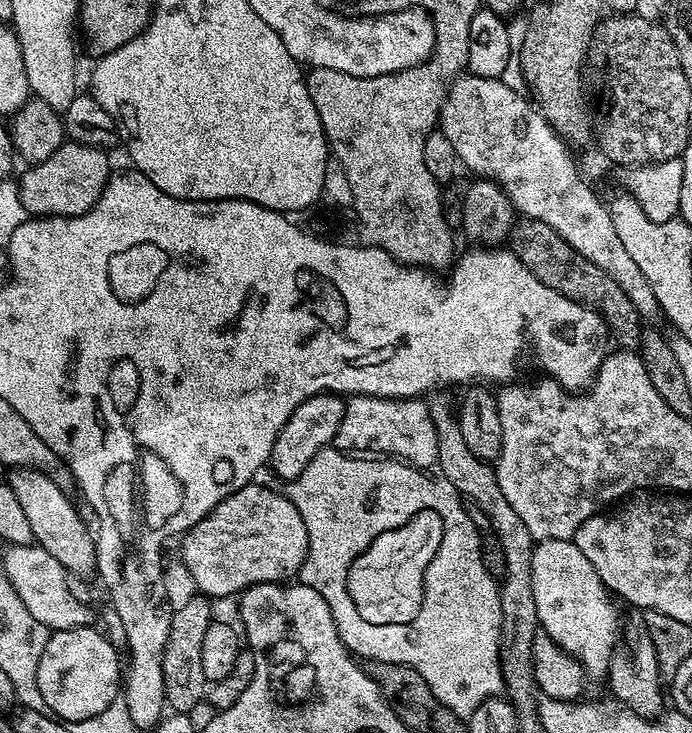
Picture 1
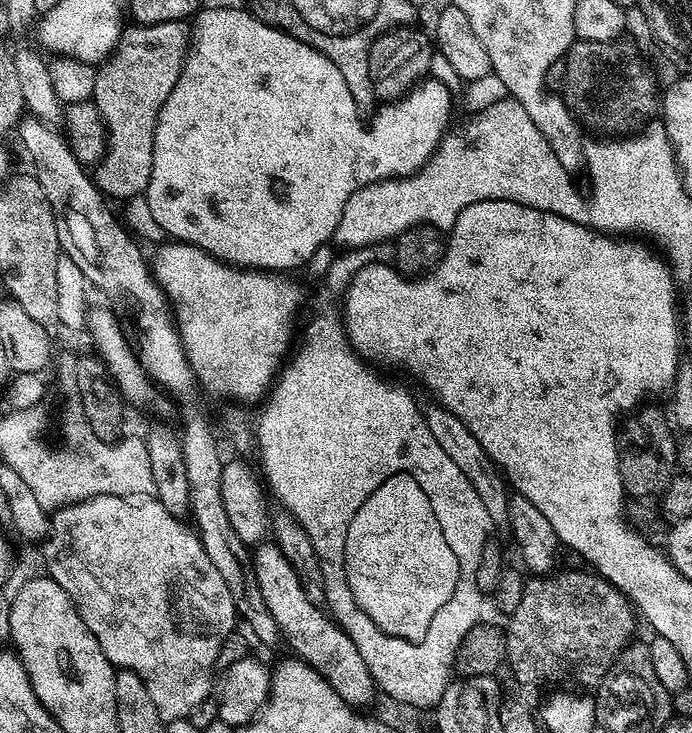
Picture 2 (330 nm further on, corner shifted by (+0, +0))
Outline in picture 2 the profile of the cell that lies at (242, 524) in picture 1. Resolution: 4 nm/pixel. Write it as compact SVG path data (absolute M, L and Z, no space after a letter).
M275 542L255 545L250 565L262 592L262 599L266 602L266 610L270 610L277 629L283 635L284 632L288 635L288 644L296 651L293 653L323 674L347 704L364 706L360 704L370 701L372 695L377 695L376 683L372 681L366 662L362 662L362 654L358 654L358 646L354 646L344 629L323 607L320 609L308 597L304 589L307 588L305 581L301 580L279 545Z

